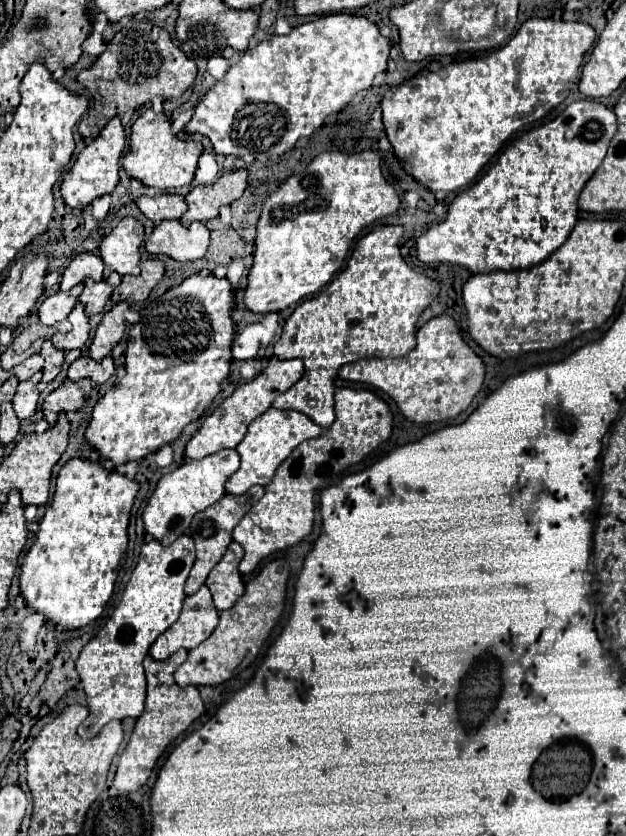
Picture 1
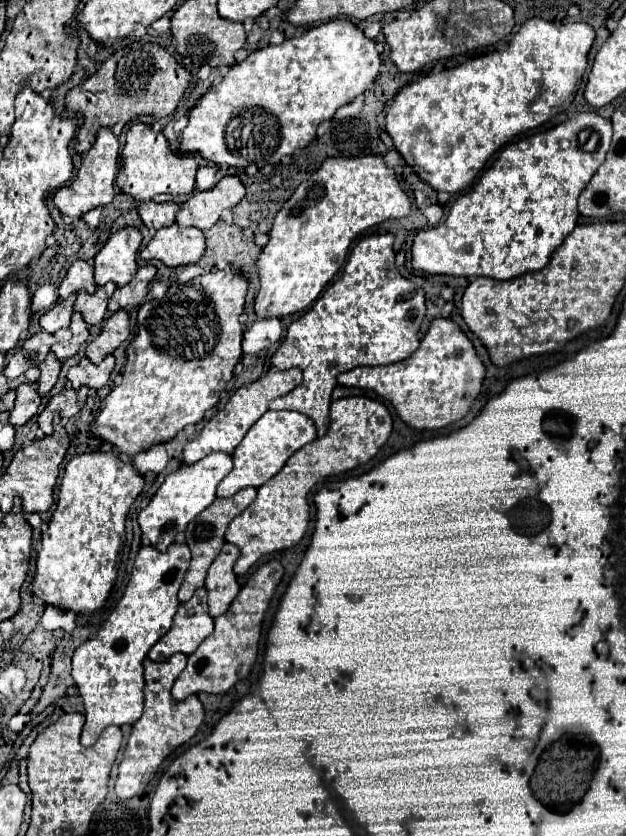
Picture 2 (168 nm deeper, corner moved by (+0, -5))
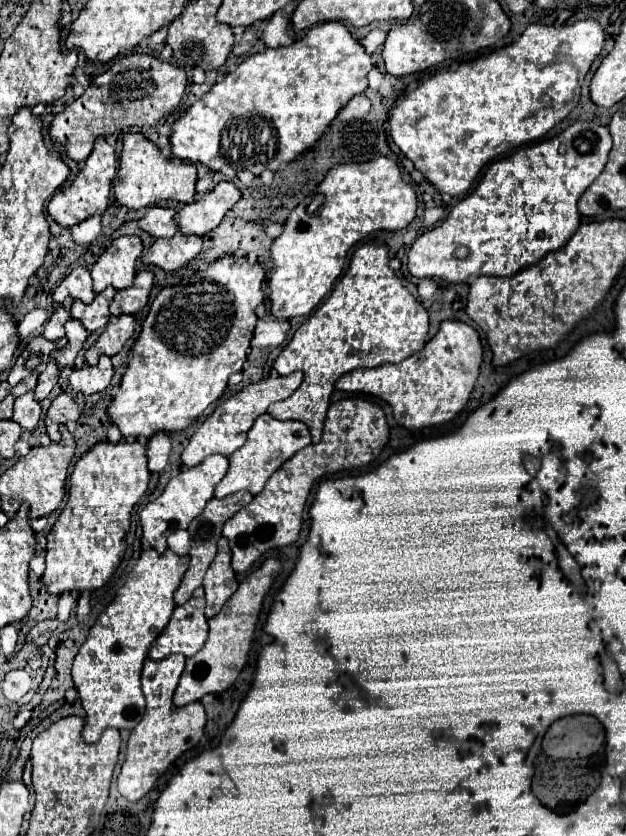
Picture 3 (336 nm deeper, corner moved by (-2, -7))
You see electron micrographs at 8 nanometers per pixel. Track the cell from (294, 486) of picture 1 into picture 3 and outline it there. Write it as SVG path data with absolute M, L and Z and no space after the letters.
M342 399L332 403L324 421L322 441L308 445L290 457L268 479L266 487L252 499L252 503L226 521L224 537L230 541L232 569L244 573L266 551L296 543L302 529L302 511L316 477L372 463L388 443L388 435L386 415L380 405L364 399Z

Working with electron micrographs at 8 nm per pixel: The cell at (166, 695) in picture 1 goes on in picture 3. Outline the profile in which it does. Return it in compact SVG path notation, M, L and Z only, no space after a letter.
M172 655L162 661L152 661L152 659L144 661L142 691L146 697L146 713L142 721L132 729L132 735L128 739L126 759L122 763L122 771L116 781L120 795L128 801L142 799L158 781L158 777L170 767L170 763L178 759L184 751L192 749L204 733L206 713L200 701L184 707L176 707L172 703L174 689L180 681L184 667L186 667L184 655Z

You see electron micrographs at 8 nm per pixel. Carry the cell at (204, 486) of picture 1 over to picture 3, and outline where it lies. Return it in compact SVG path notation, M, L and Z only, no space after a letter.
M210 455L200 465L182 469L176 477L172 477L168 481L162 495L142 509L140 523L142 523L144 537L158 553L166 551L166 539L170 533L174 533L178 529L186 529L190 525L190 521L204 511L206 503L214 497L214 487L222 481L226 471L228 471L228 459L224 455Z

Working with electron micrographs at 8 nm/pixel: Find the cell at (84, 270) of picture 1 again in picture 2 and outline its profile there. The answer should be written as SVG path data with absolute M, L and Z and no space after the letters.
M74 261L72 267L68 269L66 277L62 279L60 287L58 287L58 295L60 295L60 299L66 299L70 293L78 293L82 289L86 293L96 291L94 269L92 269L92 265L88 261Z

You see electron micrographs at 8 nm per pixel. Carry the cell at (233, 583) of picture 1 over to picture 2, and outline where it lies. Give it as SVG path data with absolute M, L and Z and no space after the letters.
M226 543L222 547L222 551L218 553L218 557L214 559L214 563L208 569L206 575L206 591L208 591L208 607L210 607L210 615L218 617L222 613L226 613L226 609L230 607L230 603L234 601L234 597L240 591L238 579L232 571L236 559L238 559L238 547L232 543Z

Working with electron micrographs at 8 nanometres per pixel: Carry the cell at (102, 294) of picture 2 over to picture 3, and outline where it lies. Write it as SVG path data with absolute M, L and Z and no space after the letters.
M108 286L102 293L98 293L94 297L94 301L90 305L82 303L82 301L74 301L72 305L72 317L82 321L82 325L88 329L88 331L96 331L100 327L104 327L110 319L110 311L108 311L108 305L116 293L116 289L112 286Z

